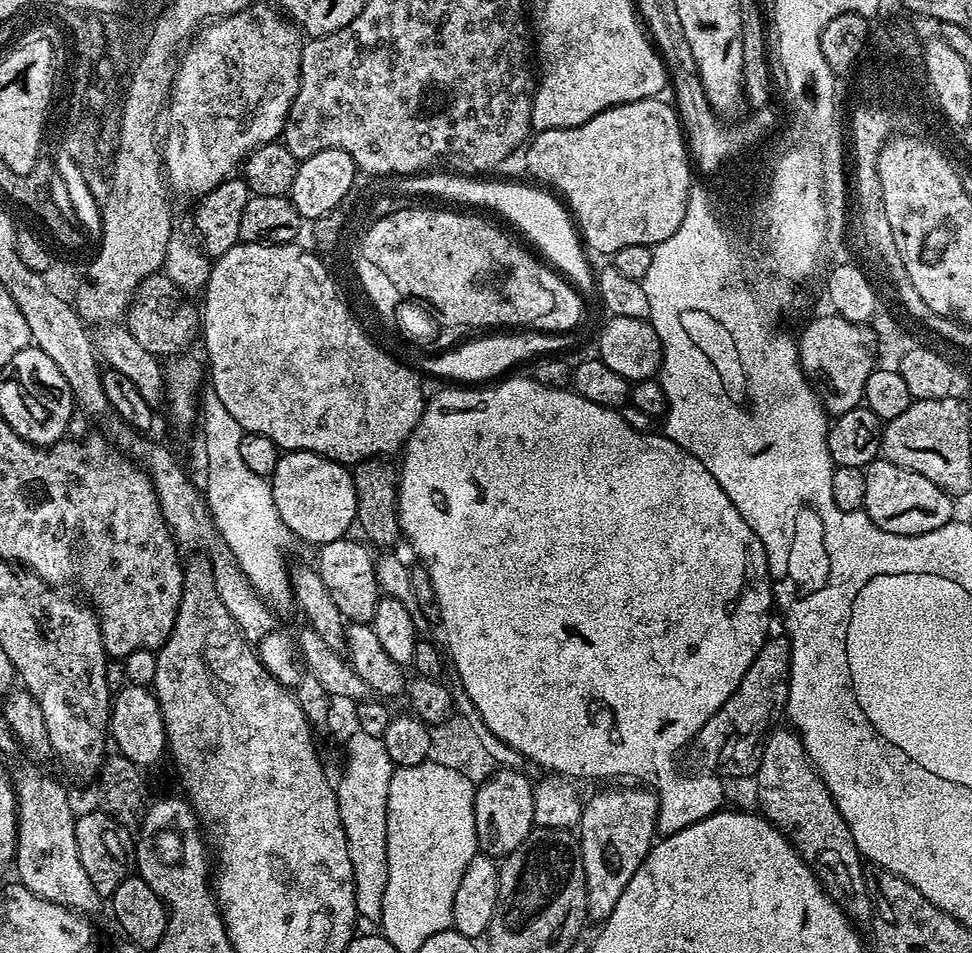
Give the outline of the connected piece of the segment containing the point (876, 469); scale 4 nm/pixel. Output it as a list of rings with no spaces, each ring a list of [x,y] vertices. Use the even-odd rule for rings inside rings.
[[[883,458],[873,460],[863,471],[865,500],[862,508],[868,513],[874,526],[882,531],[899,536],[917,536],[930,530],[938,530],[938,526],[953,519],[953,497],[934,486],[930,478],[922,478],[922,474],[914,474],[914,470],[894,466]]]

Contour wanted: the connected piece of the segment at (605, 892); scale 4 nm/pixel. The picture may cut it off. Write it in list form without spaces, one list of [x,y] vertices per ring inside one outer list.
[[[616,788],[613,792],[600,792],[586,800],[583,805],[578,825],[578,851],[586,878],[589,921],[603,922],[608,919],[614,906],[618,906],[618,898],[622,898],[622,890],[626,890],[630,878],[634,878],[638,866],[648,857],[648,849],[654,843],[654,837],[658,832],[658,801],[655,791],[645,788]]]

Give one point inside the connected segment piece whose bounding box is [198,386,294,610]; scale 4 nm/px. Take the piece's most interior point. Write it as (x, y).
(241, 503)

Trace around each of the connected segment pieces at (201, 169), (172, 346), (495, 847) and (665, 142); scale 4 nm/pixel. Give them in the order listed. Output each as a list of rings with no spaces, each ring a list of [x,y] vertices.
[[[253,2],[250,7],[244,8],[241,12],[219,17],[215,22],[209,23],[183,49],[183,52],[185,51],[184,57],[182,57],[183,52],[179,57],[179,60],[181,59],[180,69],[177,72],[175,69],[172,76],[172,91],[166,105],[167,115],[172,115],[172,125],[168,128],[168,141],[162,144],[162,163],[166,173],[166,180],[175,195],[177,192],[180,196],[192,196],[191,198],[205,196],[207,192],[214,190],[214,186],[218,186],[224,180],[229,179],[235,173],[232,171],[235,168],[237,171],[254,149],[260,148],[263,144],[273,143],[284,131],[284,123],[288,120],[288,111],[300,89],[300,49],[302,47],[302,36],[289,17],[273,7],[271,3],[268,4]]]
[[[158,271],[153,276],[147,276],[136,288],[136,293],[132,295],[132,302],[128,305],[126,313],[126,327],[130,334],[138,340],[139,345],[144,346],[150,354],[159,358],[171,358],[177,354],[183,353],[192,344],[192,339],[197,339],[198,329],[202,324],[202,316],[196,308],[191,304],[189,297],[180,291],[178,286],[174,286],[174,282],[170,282],[170,278],[165,276],[163,271]]]
[[[496,770],[496,773],[476,788],[474,822],[476,823],[476,847],[485,856],[503,858],[509,856],[534,830],[534,787],[520,770]]]
[[[660,98],[635,100],[619,104],[616,108],[607,108],[573,128],[536,132],[527,148],[524,164],[529,174],[541,180],[536,182],[551,186],[563,197],[578,225],[583,243],[591,251],[593,248],[596,252],[611,254],[622,250],[622,246],[661,244],[670,238],[670,234],[674,234],[674,230],[678,230],[688,209],[688,194],[694,187],[694,168],[690,163],[688,146],[684,143],[684,134],[680,131],[680,117],[671,103],[663,104]]]

